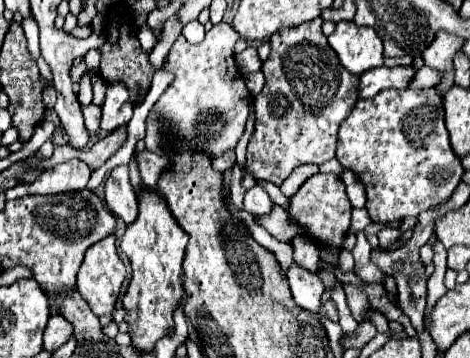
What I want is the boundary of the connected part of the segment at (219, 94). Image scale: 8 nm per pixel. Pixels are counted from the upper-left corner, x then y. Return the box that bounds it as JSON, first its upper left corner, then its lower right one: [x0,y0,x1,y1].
[144,21,250,157]

